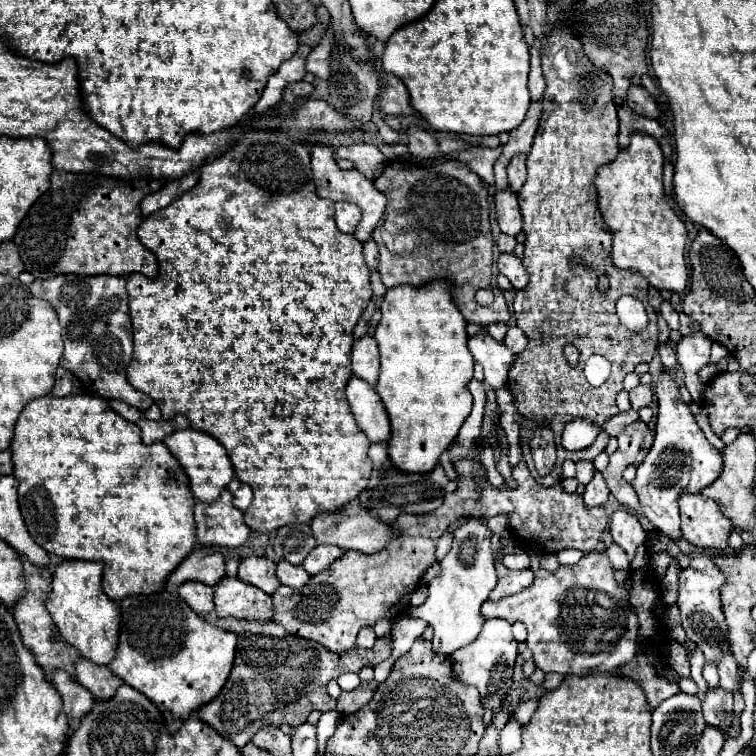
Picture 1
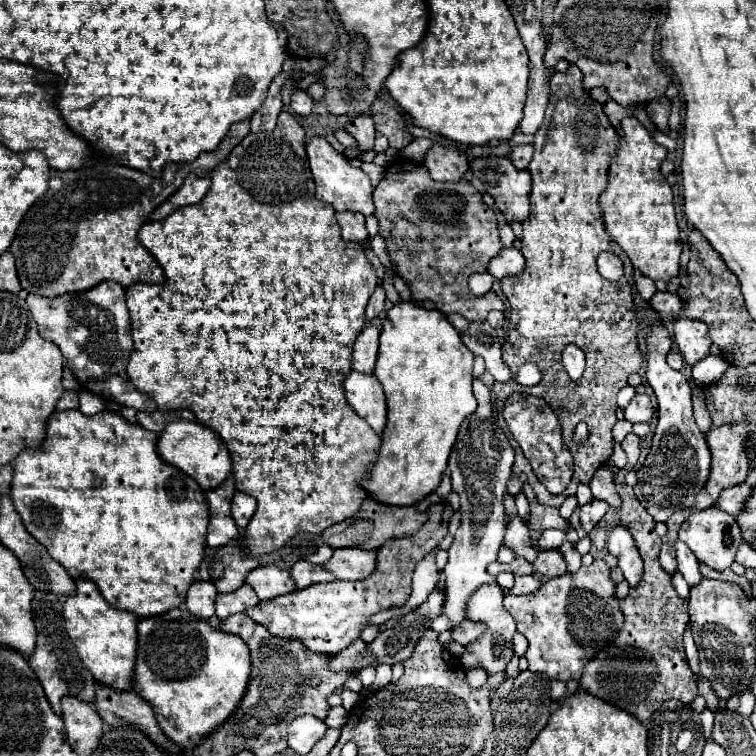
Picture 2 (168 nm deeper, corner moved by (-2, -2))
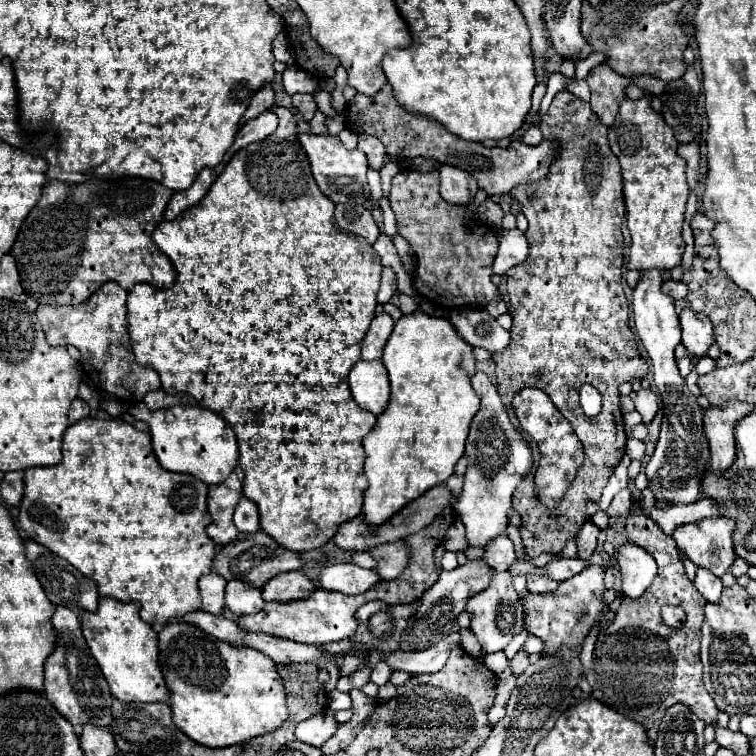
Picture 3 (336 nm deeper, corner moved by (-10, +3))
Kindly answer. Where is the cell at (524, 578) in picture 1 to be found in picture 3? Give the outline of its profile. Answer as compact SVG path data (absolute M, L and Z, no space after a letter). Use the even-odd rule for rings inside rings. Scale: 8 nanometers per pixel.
M528 575L526 579L528 579L528 591L532 591L532 593L548 593L548 591L554 591L558 587L558 581L548 579L548 577Z

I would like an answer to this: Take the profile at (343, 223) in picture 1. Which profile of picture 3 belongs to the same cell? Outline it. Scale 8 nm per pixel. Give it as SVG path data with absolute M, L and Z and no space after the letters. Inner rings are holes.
M346 203L346 205L336 205L336 223L342 231L356 233L364 237L368 243L374 243L378 237L378 225L372 219L370 211L364 205L358 203Z

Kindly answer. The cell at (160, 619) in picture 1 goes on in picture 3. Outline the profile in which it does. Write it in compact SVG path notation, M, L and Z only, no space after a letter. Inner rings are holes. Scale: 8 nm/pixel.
M186 621L164 625L164 629L158 633L158 647L160 669L170 693L172 721L196 743L212 749L240 745L242 741L250 741L252 737L274 731L286 721L288 711L284 687L278 671L274 669L274 661L270 661L270 657L266 657L264 653L258 653L250 647L232 647L230 643L210 637L206 631Z

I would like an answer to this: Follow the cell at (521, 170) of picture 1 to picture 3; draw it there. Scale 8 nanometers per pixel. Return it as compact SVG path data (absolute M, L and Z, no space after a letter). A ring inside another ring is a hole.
M532 125L524 135L522 135L522 141L526 143L526 145L530 145L530 147L536 147L538 143L542 143L542 133L540 133L540 129L536 127L536 125Z

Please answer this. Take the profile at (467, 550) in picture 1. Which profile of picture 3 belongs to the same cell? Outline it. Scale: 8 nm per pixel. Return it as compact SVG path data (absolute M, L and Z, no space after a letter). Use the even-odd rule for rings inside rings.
M478 371L472 379L472 387L476 395L482 399L480 411L474 415L470 433L466 439L466 459L468 471L464 475L464 489L460 495L460 503L456 507L458 517L466 525L468 547L464 549L466 559L482 559L486 545L506 535L510 517L508 511L512 507L512 493L516 485L526 477L532 467L532 453L526 439L510 425L508 411L500 401L500 395L486 373Z

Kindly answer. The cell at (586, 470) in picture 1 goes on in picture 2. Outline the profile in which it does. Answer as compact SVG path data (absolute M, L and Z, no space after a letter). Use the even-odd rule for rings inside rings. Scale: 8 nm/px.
M610 462L610 466L604 466L602 470L598 470L594 474L594 482L590 482L590 488L592 488L592 494L596 500L602 500L606 502L608 506L612 508L618 508L620 506L620 496L616 492L616 486L614 486L614 462Z

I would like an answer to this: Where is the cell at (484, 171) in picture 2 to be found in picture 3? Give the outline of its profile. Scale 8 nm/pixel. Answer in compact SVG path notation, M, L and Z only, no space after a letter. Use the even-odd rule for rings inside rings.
M384 85L380 93L376 93L374 97L358 93L346 105L344 121L346 121L346 127L354 133L366 131L366 133L372 133L374 137L380 137L388 155L396 155L400 159L432 157L440 163L466 169L488 195L506 195L518 185L530 185L530 183L542 181L548 175L550 161L554 159L554 145L550 145L550 141L546 139L536 147L524 145L522 141L512 141L508 149L500 149L500 147L486 149L480 143L464 141L428 117L406 113L394 99L394 91L390 85Z

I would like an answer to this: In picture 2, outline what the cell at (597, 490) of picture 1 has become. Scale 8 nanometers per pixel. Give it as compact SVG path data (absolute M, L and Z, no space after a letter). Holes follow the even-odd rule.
M594 500L594 502L586 504L586 506L582 506L580 508L580 526L582 526L582 530L590 532L600 522L600 518L608 512L608 508L610 506L606 502L602 502L602 500Z

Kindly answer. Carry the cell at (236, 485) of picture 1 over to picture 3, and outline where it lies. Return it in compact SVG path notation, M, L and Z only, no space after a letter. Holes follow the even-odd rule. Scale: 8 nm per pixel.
M242 497L240 503L236 505L236 511L234 511L234 523L236 523L240 533L254 533L254 531L258 531L260 529L258 527L258 523L260 523L258 521L258 507L250 499Z

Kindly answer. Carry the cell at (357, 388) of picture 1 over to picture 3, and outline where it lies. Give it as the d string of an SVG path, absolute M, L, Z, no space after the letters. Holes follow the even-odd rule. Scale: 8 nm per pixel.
M358 361L350 369L348 381L352 397L362 409L374 415L380 415L386 409L390 401L390 381L382 361Z

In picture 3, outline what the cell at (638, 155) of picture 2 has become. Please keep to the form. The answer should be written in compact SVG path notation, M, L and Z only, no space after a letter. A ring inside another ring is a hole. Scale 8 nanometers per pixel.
M648 99L630 101L620 105L618 121L608 133L610 147L622 165L624 177L624 203L626 223L632 235L632 247L626 264L628 270L670 271L682 263L684 241L682 223L688 199L686 161L678 157L678 141L664 119L650 107Z

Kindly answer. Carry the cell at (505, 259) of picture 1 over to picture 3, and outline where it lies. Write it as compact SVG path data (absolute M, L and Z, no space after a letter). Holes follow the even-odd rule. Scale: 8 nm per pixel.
M520 229L514 231L500 231L500 247L494 259L494 273L504 275L508 269L520 265L528 257L528 241Z

